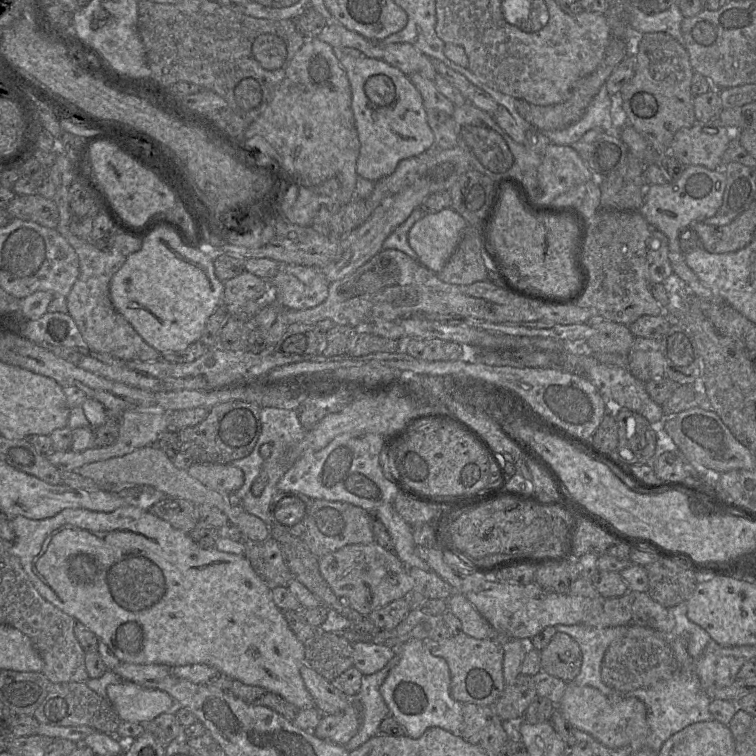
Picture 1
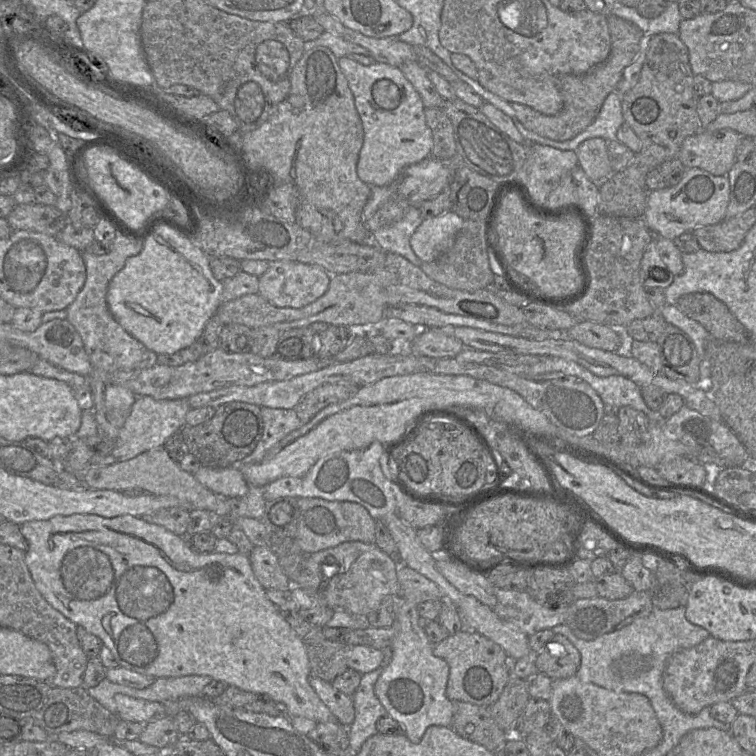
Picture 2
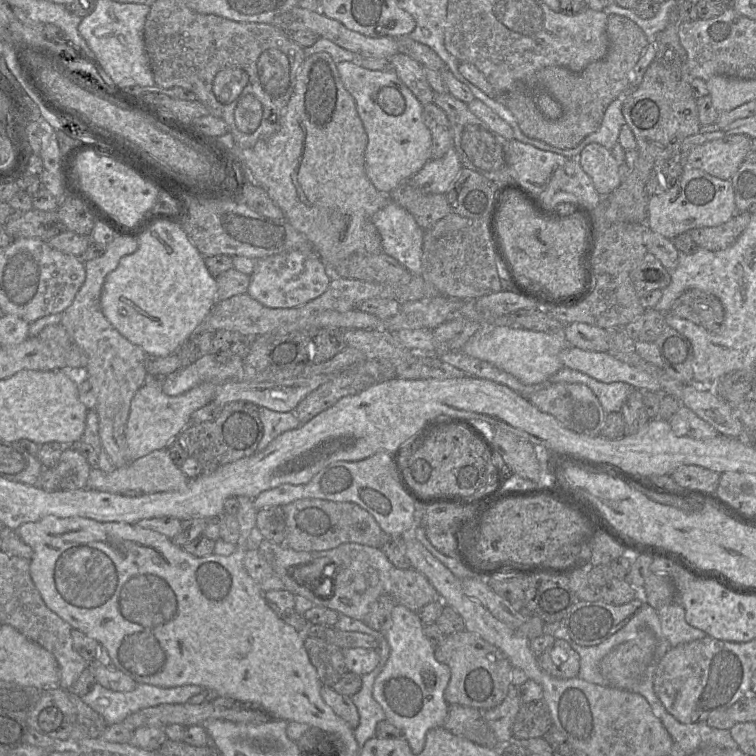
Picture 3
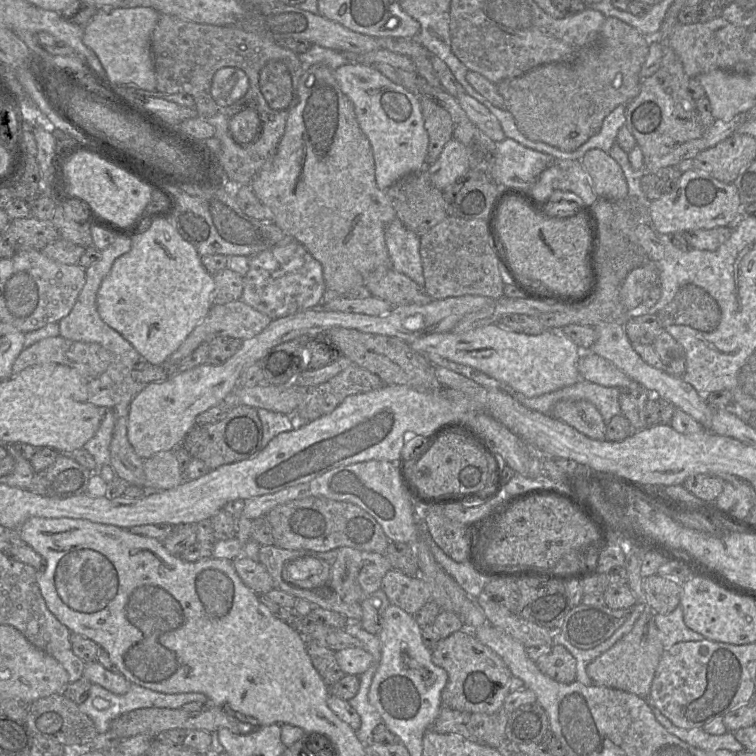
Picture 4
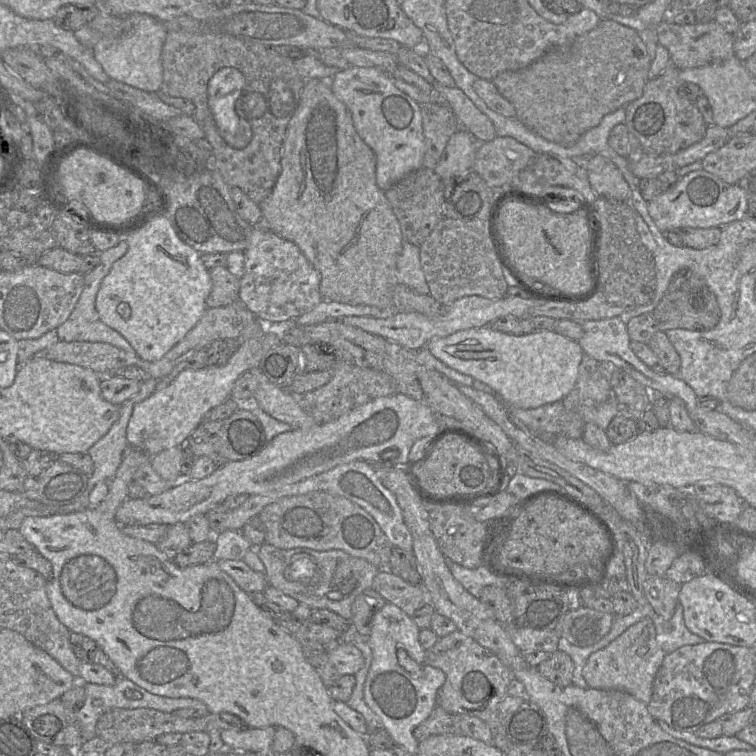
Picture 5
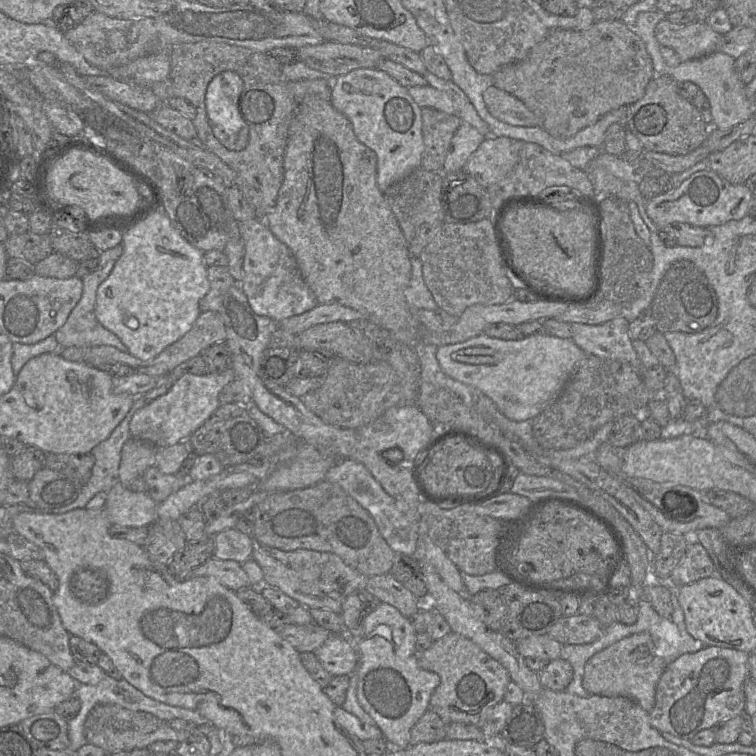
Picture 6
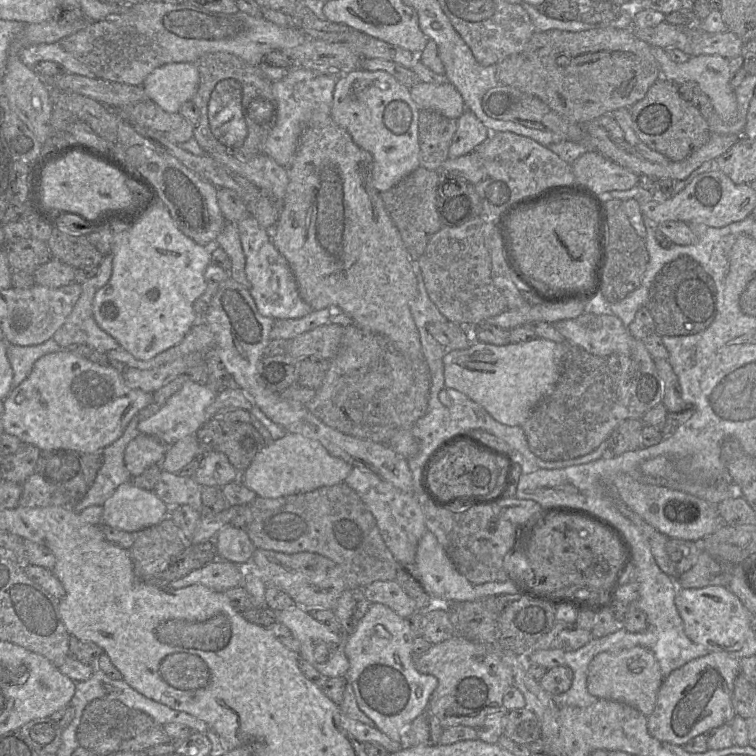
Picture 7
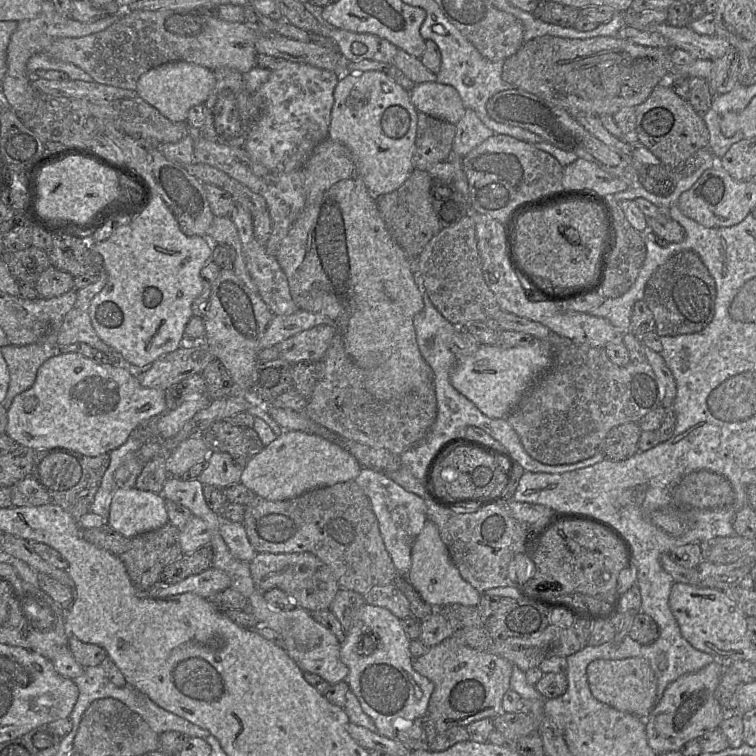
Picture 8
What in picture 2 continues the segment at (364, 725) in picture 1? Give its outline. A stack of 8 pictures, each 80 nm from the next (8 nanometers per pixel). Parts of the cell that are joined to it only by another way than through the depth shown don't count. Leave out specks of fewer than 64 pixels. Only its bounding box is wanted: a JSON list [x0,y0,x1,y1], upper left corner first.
[348,646,390,753]

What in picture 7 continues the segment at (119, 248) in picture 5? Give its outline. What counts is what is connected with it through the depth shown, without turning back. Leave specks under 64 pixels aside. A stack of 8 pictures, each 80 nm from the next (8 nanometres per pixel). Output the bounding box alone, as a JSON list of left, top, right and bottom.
[53,254,123,352]

